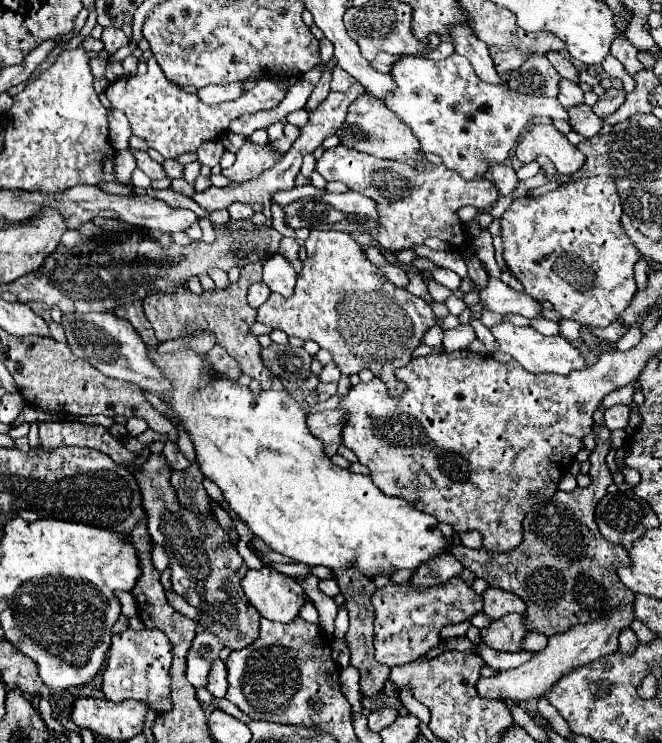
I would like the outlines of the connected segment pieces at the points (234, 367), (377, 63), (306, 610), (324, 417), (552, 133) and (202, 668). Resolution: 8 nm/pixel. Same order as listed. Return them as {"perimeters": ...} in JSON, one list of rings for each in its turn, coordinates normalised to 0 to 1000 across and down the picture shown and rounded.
{"perimeters":[[[[325,466],[313,474],[316,479],[316,495],[328,503],[340,503],[349,511],[358,511],[364,506],[364,495],[358,490],[358,485],[352,485],[352,479],[343,476],[343,471],[337,466]]],[[[569,73],[569,78],[560,83],[560,89],[569,94],[569,97],[579,97],[579,100],[588,100],[588,92],[591,92],[591,83],[594,78],[600,75],[591,75],[591,73]]],[[[462,810],[455,818],[452,830],[458,832],[461,836],[482,841],[482,828],[477,818],[470,810]]],[[[506,549],[506,552],[476,555],[464,563],[464,573],[470,576],[473,587],[488,592],[491,611],[503,614],[503,611],[509,611],[509,603],[515,600],[515,584],[518,584],[518,573],[521,573],[521,552]]],[[[808,167],[784,188],[778,210],[796,221],[811,210],[829,210],[844,234],[866,234],[884,221],[884,207],[875,205],[835,167]]],[[[298,851],[292,859],[292,867],[282,878],[282,915],[298,926],[310,923],[313,907],[319,904],[322,891],[334,888],[331,878],[340,872],[340,867],[319,851]]]]}

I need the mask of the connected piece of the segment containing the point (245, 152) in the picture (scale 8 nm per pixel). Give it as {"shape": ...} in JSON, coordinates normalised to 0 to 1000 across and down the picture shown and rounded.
{"shape":[[[370,188],[364,202],[358,205],[358,215],[349,226],[340,226],[337,234],[349,240],[352,245],[376,245],[391,240],[400,229],[415,223],[427,213],[424,205],[418,205],[409,191],[403,194],[385,194],[379,188]]]}

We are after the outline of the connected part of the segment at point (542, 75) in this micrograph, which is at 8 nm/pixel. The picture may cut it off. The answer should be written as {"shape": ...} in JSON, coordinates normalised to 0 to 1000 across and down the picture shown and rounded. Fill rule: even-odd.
{"shape":[[[799,73],[796,81],[775,97],[769,97],[769,116],[808,129],[841,129],[847,102],[823,75]]]}

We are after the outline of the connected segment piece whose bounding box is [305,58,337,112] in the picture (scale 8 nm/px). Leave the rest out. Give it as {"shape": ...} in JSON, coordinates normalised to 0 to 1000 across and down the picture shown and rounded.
{"shape":[[[500,78],[497,83],[488,86],[488,102],[485,102],[485,108],[479,110],[473,127],[467,129],[467,135],[464,135],[464,140],[461,140],[461,148],[464,148],[464,151],[470,151],[470,145],[476,145],[485,132],[488,132],[488,135],[494,132],[494,127],[497,127],[497,113],[500,113],[500,92],[506,92],[506,89],[509,89],[506,78]]]}

